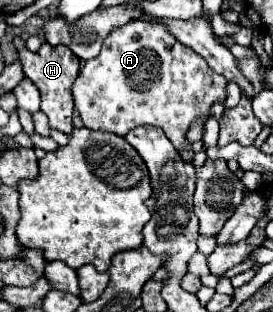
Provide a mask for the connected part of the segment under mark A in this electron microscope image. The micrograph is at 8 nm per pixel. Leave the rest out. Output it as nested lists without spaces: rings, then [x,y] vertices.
[[[132,20],[124,28],[114,30],[102,44],[102,52],[98,58],[84,62],[78,78],[72,84],[72,98],[78,110],[82,124],[90,130],[106,130],[118,136],[126,136],[132,128],[138,126],[156,126],[162,128],[168,140],[174,144],[176,152],[180,152],[182,160],[192,162],[194,150],[186,140],[186,132],[192,120],[210,116],[210,106],[216,100],[226,98],[226,78],[210,70],[206,60],[198,56],[192,48],[178,44],[174,36],[166,32],[162,24],[146,24],[142,20]]]

